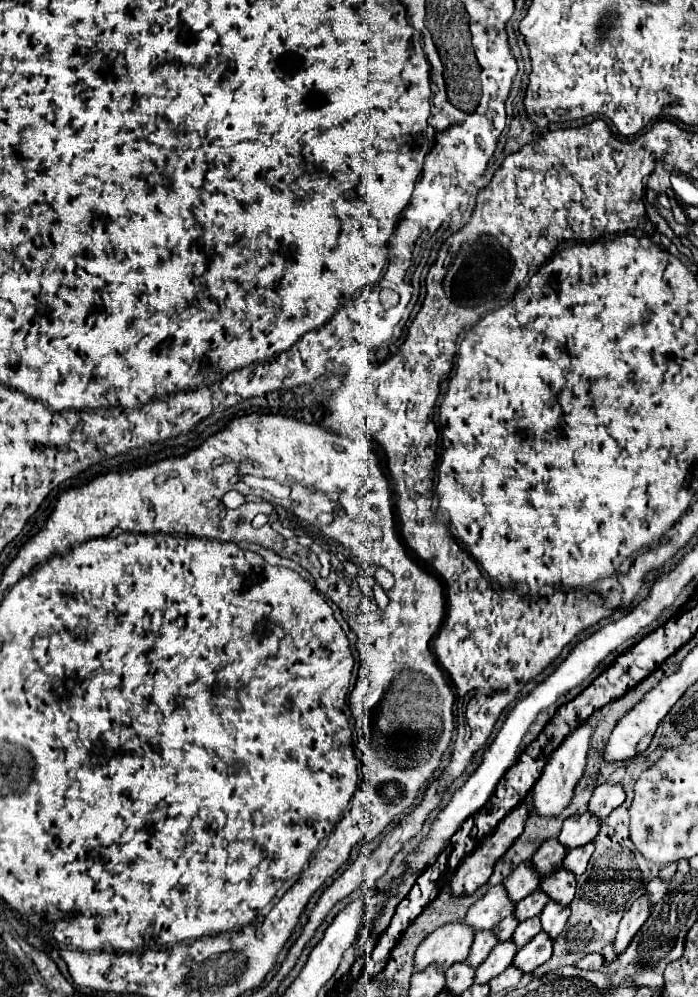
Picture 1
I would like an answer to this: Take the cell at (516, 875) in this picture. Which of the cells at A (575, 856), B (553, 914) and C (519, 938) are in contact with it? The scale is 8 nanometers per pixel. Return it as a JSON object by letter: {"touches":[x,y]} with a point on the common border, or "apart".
{"A":"apart","B":"apart","C":"apart"}

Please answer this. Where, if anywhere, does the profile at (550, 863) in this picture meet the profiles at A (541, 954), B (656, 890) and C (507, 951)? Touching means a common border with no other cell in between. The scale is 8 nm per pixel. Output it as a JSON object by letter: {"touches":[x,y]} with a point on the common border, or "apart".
{"A":"apart","B":"apart","C":"apart"}

